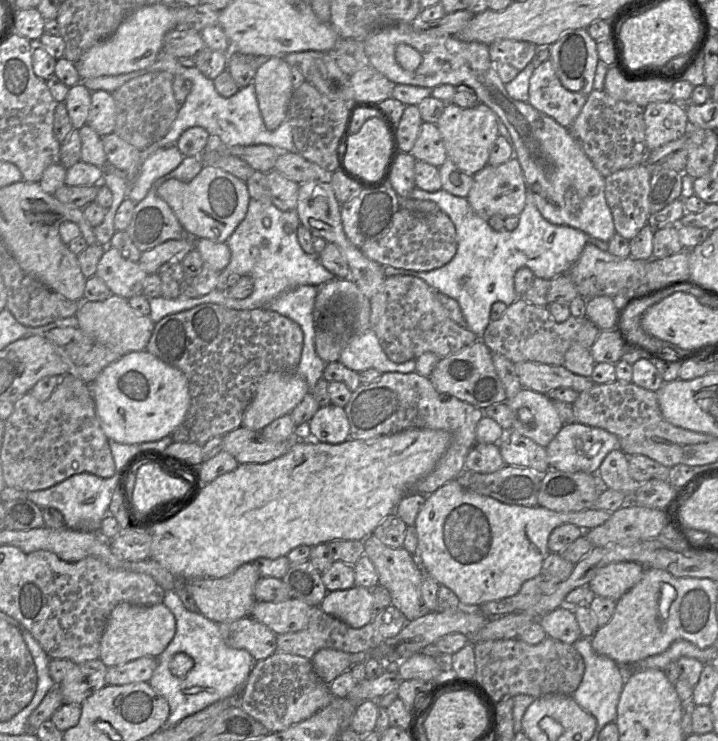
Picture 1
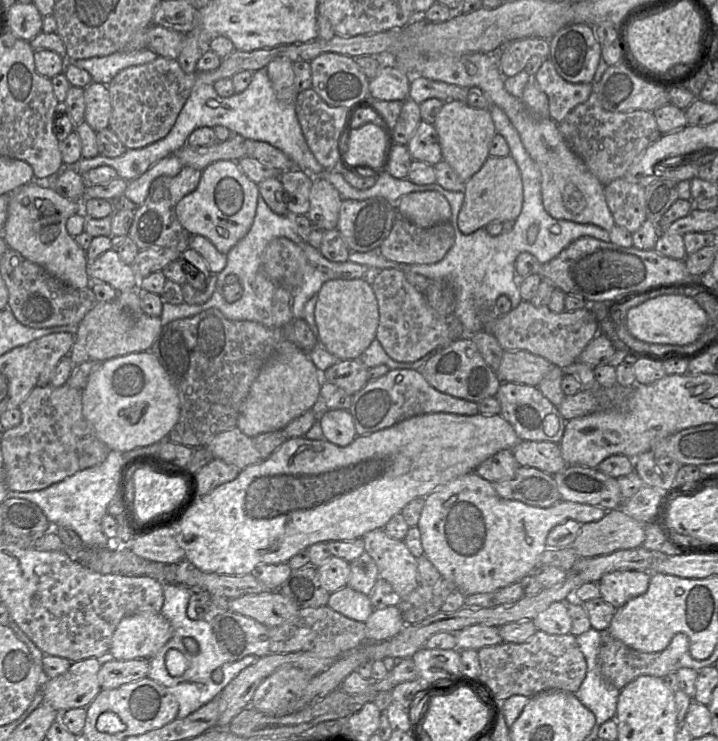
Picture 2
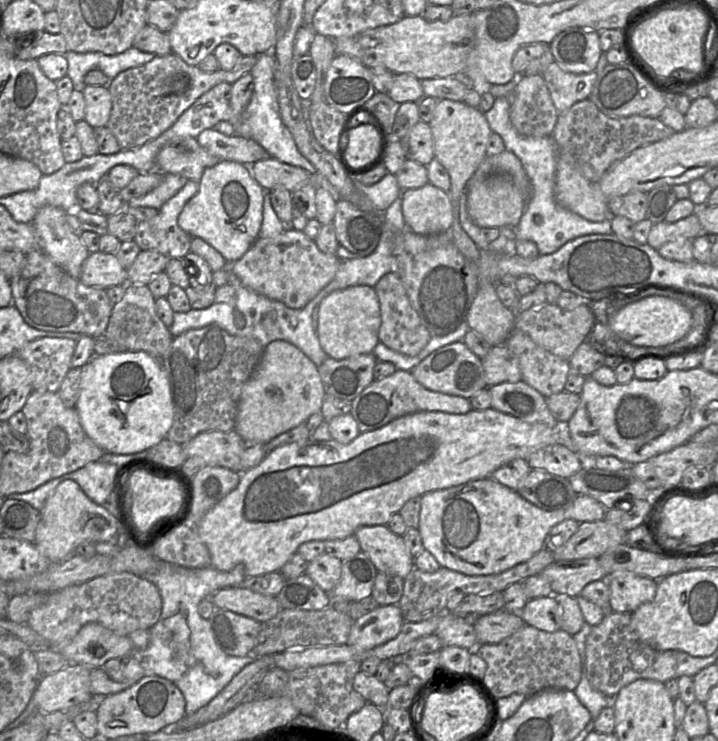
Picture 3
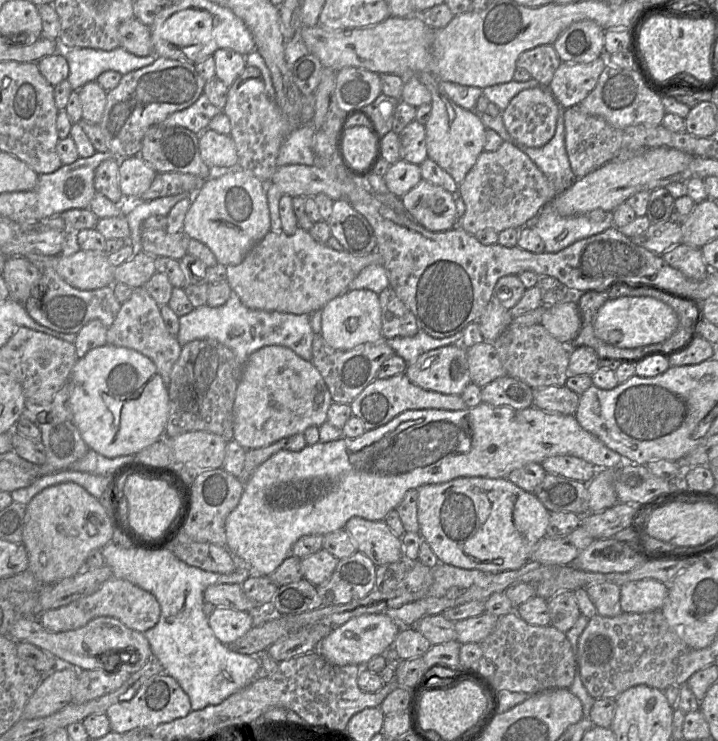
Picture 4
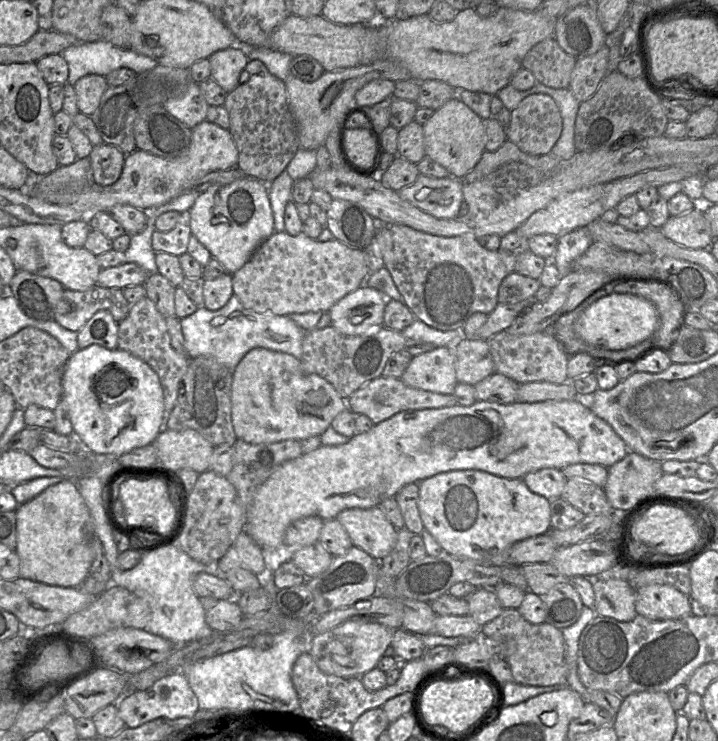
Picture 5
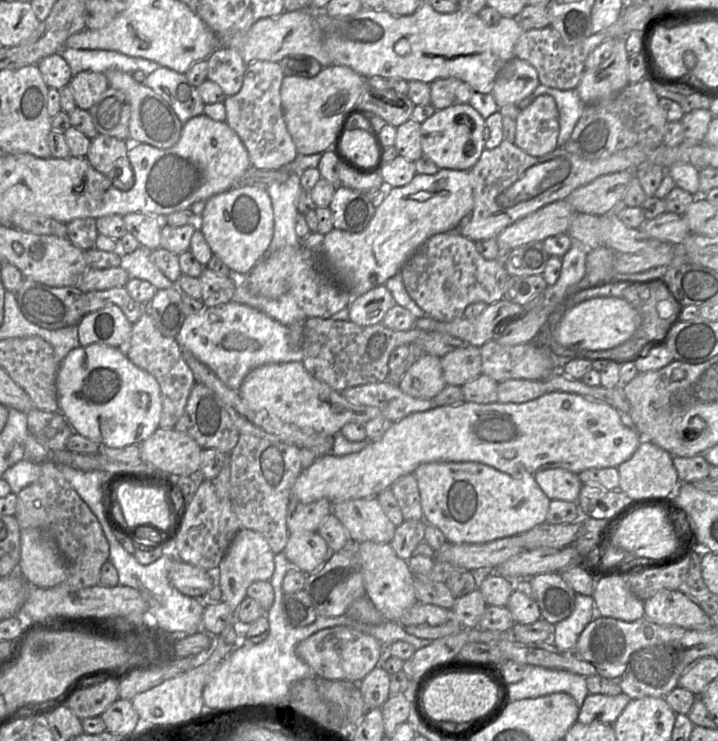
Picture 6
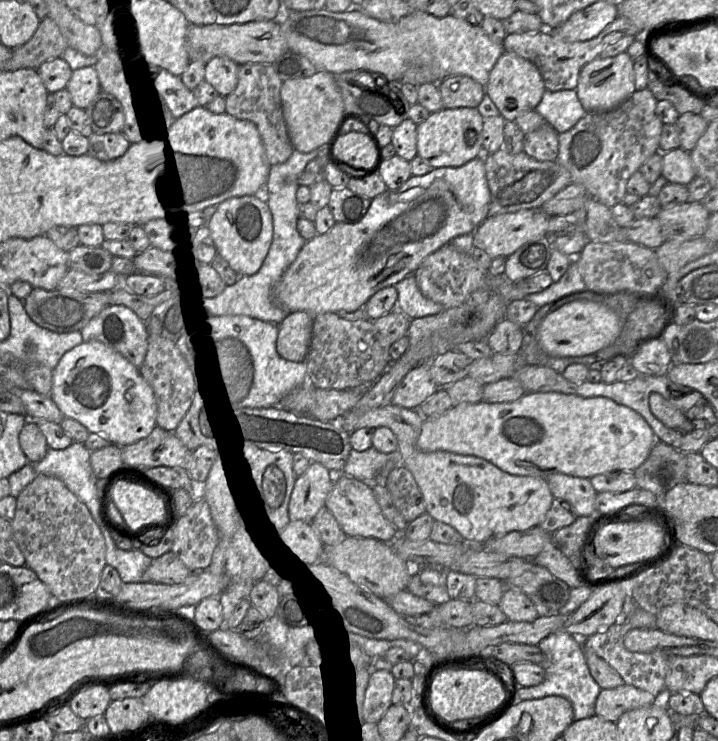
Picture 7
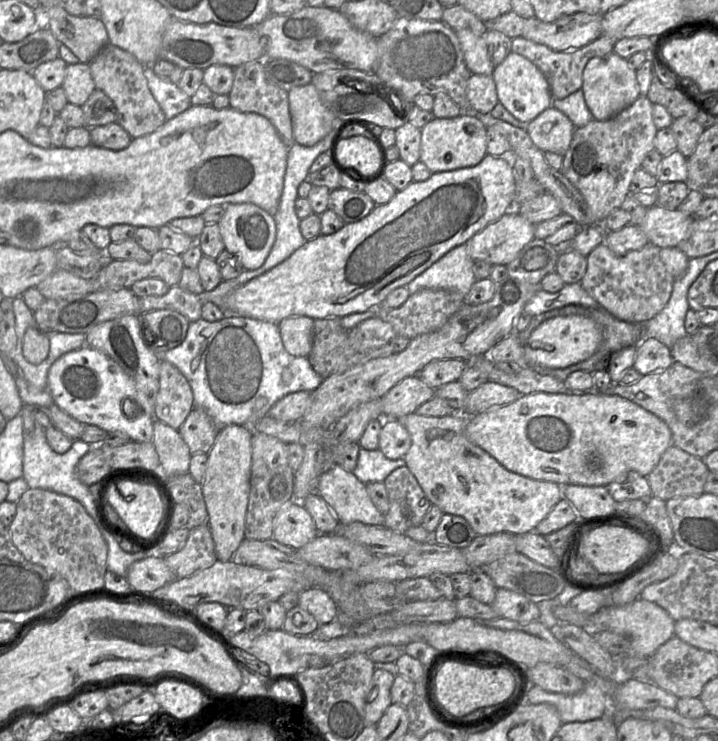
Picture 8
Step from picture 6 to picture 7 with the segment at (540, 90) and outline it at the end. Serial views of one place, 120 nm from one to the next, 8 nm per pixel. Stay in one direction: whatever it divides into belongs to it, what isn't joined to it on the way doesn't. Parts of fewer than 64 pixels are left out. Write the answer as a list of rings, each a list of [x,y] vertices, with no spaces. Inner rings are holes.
[[[575,89],[546,90],[534,111],[541,114],[559,134],[570,130],[587,113]]]

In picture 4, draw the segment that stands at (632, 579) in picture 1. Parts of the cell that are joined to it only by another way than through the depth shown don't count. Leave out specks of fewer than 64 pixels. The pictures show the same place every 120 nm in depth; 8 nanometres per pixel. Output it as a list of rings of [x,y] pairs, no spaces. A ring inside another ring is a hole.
[[[644,579],[620,586],[620,605],[624,613],[647,613],[660,610],[669,593],[669,584]]]

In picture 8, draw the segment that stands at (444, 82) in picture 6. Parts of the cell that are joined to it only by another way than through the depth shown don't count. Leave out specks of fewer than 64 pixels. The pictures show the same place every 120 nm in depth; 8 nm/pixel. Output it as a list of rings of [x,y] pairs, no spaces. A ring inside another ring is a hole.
[[[472,74],[466,94],[471,111],[475,114],[489,114],[499,102],[492,75]]]

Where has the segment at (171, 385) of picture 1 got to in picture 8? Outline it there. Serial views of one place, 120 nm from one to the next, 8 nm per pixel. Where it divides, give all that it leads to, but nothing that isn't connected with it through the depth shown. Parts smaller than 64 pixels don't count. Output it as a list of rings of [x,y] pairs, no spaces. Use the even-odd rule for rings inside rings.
[[[88,345],[67,352],[52,364],[48,372],[47,389],[60,409],[83,424],[97,426],[106,432],[120,431],[134,442],[152,441],[154,417],[145,413],[137,403],[135,384],[114,360]]]

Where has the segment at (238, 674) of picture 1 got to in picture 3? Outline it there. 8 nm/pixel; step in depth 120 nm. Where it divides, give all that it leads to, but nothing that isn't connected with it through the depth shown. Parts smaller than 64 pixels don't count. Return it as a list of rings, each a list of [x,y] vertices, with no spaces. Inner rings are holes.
[[[160,560],[158,572],[140,577],[155,584],[162,598],[161,616],[150,628],[150,642],[142,652],[145,675],[157,675],[173,682],[184,695],[185,715],[192,715],[256,658],[252,654],[243,657],[226,654],[215,642],[208,619],[198,612],[198,605],[204,598],[211,598],[220,589],[242,585],[246,578],[244,565],[221,571],[211,566],[188,568]]]

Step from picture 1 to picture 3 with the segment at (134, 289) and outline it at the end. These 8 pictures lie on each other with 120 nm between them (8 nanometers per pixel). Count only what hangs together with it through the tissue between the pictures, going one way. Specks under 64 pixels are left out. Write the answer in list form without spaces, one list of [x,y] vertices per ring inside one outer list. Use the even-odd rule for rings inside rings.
[[[90,253],[82,264],[79,280],[86,286],[107,289],[128,284],[125,269],[114,253]]]

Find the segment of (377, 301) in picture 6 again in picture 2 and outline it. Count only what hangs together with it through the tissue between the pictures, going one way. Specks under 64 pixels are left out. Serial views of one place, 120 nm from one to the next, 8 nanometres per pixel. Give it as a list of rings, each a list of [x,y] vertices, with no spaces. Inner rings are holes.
[[[370,278],[326,281],[317,293],[314,317],[318,344],[340,361],[358,359],[376,338],[379,323],[378,304]]]

